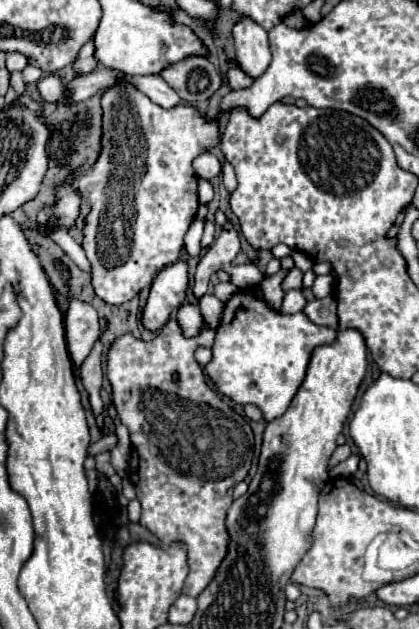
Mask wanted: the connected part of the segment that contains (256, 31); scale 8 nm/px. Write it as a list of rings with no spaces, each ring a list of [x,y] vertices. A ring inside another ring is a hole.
[[[240,16],[240,20],[232,28],[234,44],[236,44],[236,60],[246,74],[258,78],[270,64],[270,46],[268,32],[248,16]]]

